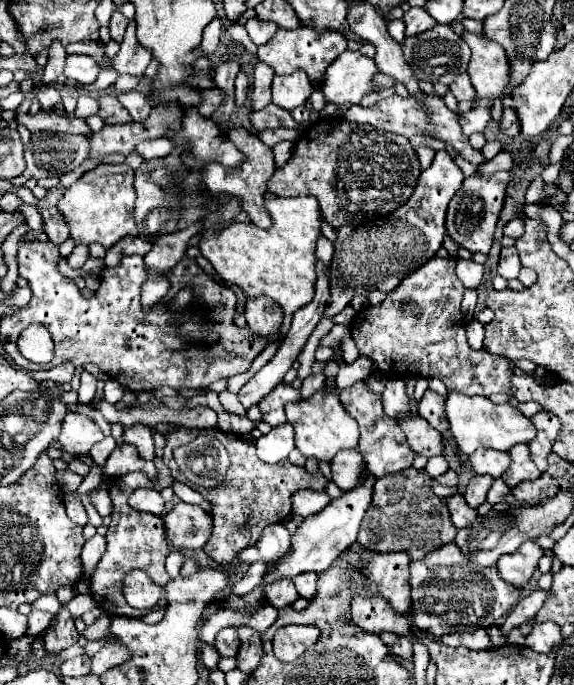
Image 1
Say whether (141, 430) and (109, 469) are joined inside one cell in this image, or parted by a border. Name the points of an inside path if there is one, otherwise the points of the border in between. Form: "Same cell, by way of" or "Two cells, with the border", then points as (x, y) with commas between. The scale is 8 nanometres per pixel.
Two cells, with the border (124, 443), (136, 448), (138, 456), (141, 459), (144, 459), (145, 461), (152, 461)

